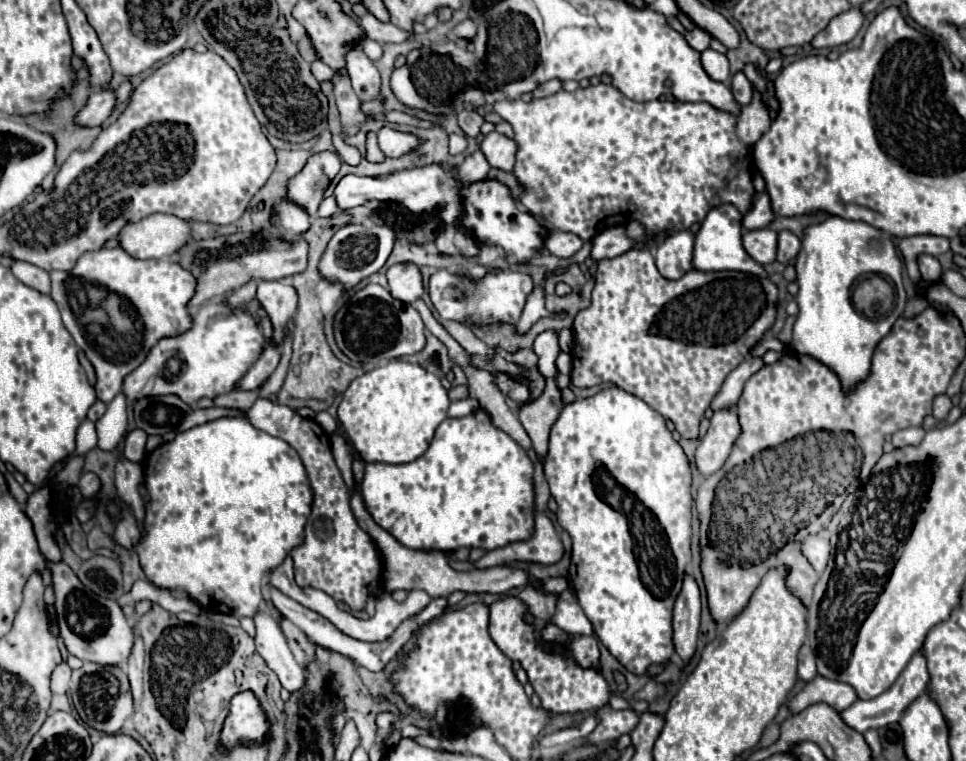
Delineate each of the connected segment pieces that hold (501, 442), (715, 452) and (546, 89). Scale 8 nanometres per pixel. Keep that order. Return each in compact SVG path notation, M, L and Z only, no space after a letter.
M476 409L472 415L460 419L444 419L436 429L436 435L428 451L410 463L366 463L366 471L360 483L360 493L366 509L374 521L390 531L406 547L456 551L460 547L494 549L514 543L514 539L526 539L530 535L530 523L534 523L534 465L526 451L502 429L498 429L484 409Z
M736 407L714 411L708 433L696 449L696 465L704 477L712 475L724 465L734 441L740 437L740 431L742 429L738 423Z
M552 79L552 81L548 81L548 83L542 83L538 89L534 89L532 95L534 95L534 97L546 97L546 95L554 95L554 93L560 91L560 89L562 89L562 83L560 83L558 79Z

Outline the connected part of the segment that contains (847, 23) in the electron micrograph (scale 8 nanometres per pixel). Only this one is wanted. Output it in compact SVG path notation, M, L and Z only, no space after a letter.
M852 7L850 11L846 11L842 15L836 15L828 23L828 27L824 31L820 31L810 41L810 45L820 49L820 47L838 47L838 45L844 45L844 43L852 41L856 37L856 33L860 31L864 17L866 15L858 7Z

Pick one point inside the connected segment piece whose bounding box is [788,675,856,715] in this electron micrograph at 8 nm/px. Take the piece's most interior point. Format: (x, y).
(839, 696)

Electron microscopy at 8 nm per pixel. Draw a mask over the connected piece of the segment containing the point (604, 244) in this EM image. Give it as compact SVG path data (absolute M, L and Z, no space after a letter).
M612 227L606 229L602 233L598 233L592 239L592 251L590 257L594 261L602 261L602 259L610 259L614 255L622 255L628 249L632 249L634 245L638 245L638 241L632 241L630 237L626 237L624 227Z

